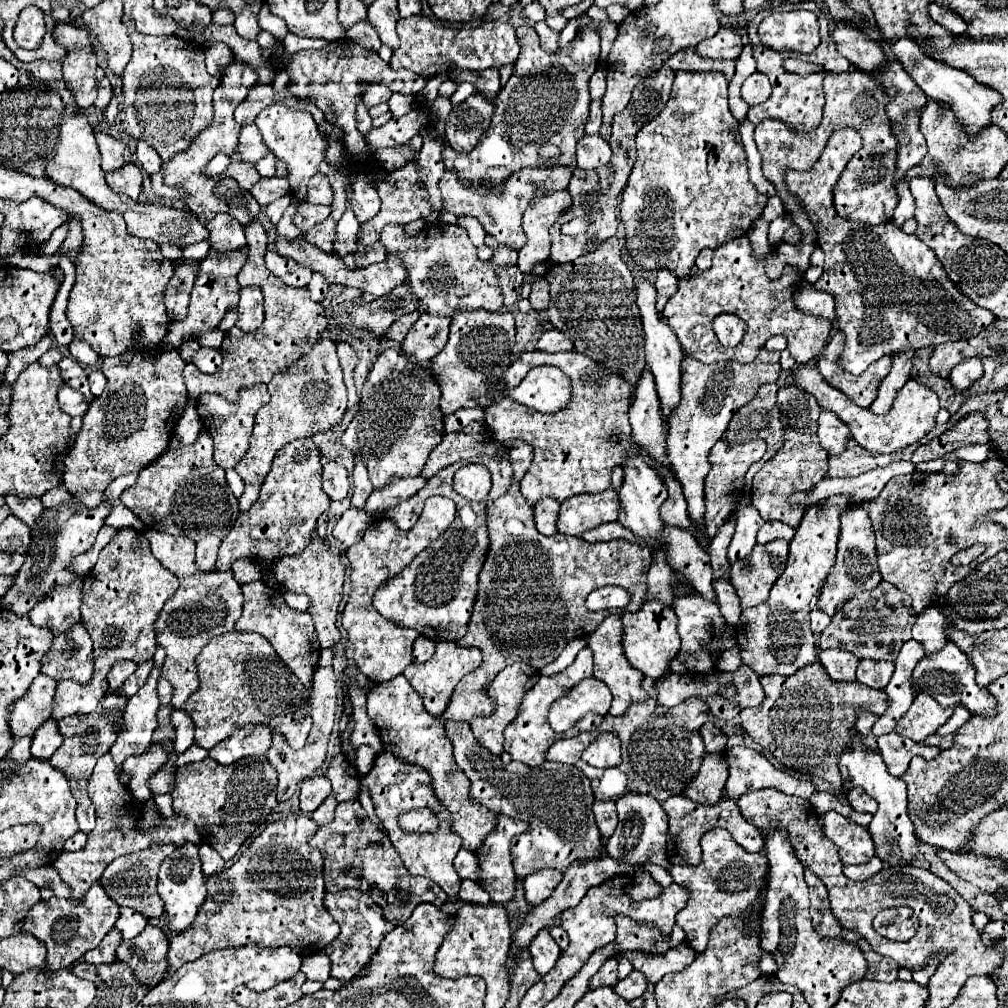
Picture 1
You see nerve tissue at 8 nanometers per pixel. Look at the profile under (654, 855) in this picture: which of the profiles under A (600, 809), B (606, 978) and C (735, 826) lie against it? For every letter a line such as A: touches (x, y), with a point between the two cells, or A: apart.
A: touches (617, 821)
B: apart
C: touches (667, 832)

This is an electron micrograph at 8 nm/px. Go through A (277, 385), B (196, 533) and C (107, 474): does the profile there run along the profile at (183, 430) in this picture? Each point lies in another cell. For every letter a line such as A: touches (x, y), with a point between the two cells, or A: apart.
A: apart
B: touches (190, 443)
C: touches (179, 419)

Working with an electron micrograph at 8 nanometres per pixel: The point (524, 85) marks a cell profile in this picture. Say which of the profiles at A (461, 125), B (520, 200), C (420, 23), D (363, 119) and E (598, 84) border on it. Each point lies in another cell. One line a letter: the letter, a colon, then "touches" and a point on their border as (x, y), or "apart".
A: touches (480, 135)
B: touches (489, 186)
C: touches (521, 44)
D: apart
E: touches (589, 80)

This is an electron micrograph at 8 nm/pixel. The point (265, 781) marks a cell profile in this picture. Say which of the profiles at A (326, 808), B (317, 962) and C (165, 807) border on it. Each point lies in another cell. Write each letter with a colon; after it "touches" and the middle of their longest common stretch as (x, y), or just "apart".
A: apart
B: apart
C: touches (172, 804)

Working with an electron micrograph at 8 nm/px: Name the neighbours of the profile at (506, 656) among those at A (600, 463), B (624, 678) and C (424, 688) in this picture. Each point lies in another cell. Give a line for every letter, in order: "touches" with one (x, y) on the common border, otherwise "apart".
A: touches (526, 471)
B: touches (598, 625)
C: touches (465, 674)

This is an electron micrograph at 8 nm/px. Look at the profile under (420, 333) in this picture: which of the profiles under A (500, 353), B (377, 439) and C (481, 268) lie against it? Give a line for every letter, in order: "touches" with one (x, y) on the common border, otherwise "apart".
A: touches (445, 344)
B: touches (409, 358)
C: touches (435, 314)

